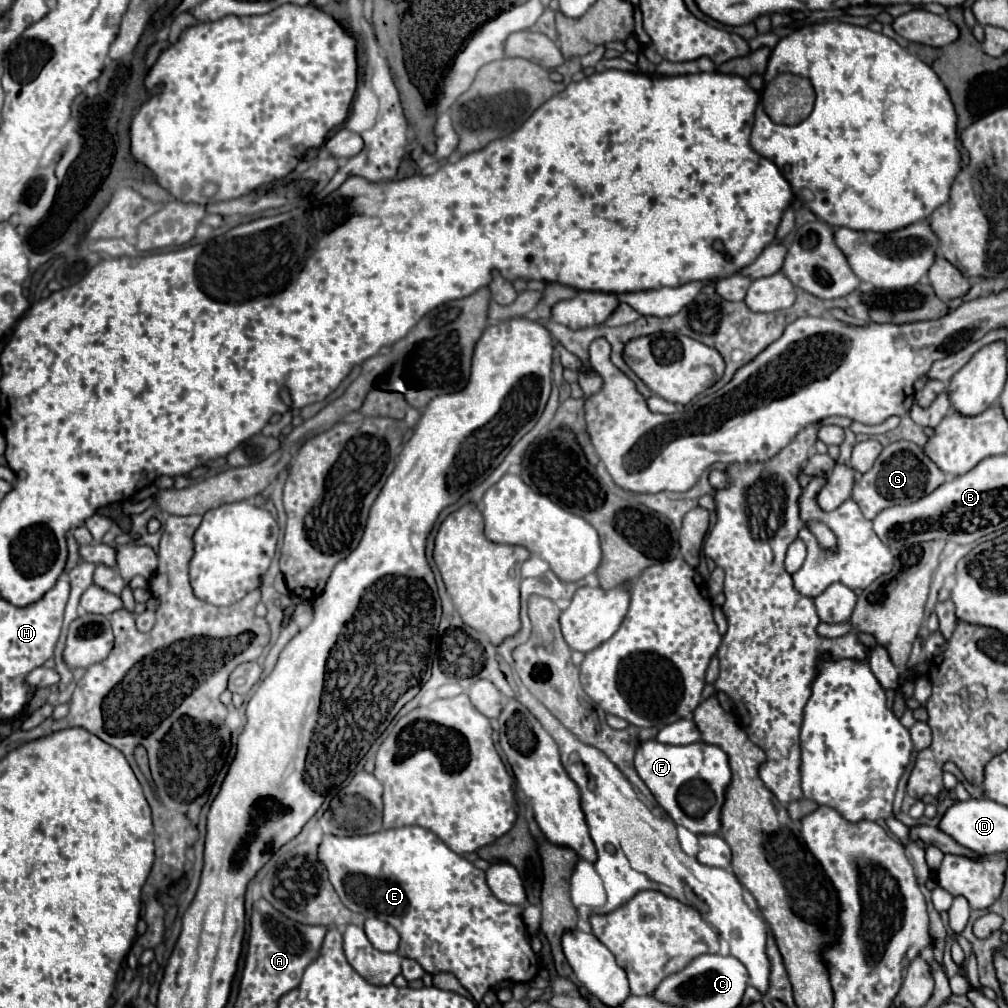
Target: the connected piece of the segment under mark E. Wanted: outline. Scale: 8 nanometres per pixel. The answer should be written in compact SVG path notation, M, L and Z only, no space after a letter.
M402 826L402 828L392 828L388 832L378 832L378 834L366 834L366 836L352 836L352 838L338 838L338 836L324 836L320 850L318 850L318 858L326 864L328 874L330 874L330 882L336 890L336 894L340 896L342 904L346 908L350 908L352 912L360 912L360 914L370 914L376 916L384 922L388 922L390 926L394 926L400 934L400 948L398 954L410 960L416 960L428 974L438 974L438 972L452 972L460 984L472 994L472 998L476 1002L482 1002L484 994L488 990L494 990L492 986L498 986L500 982L530 982L536 976L536 954L530 948L530 940L526 934L526 926L522 920L522 906L512 906L506 902L500 902L492 890L486 884L486 874L484 870L478 870L472 862L468 862L466 858L462 858L460 854L452 852L436 834L432 834L430 830L424 830L420 826Z

